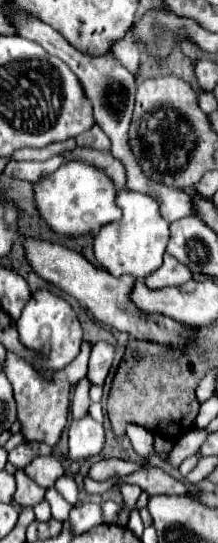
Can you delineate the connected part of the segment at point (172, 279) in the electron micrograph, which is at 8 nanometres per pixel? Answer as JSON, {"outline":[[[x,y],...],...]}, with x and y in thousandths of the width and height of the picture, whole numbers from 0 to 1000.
{"outline":[[[757,466],[748,488],[683,510],[665,510],[665,525],[683,525],[683,532],[748,532],[775,525],[849,525],[867,514],[876,499],[849,488],[830,488],[803,473]]]}

